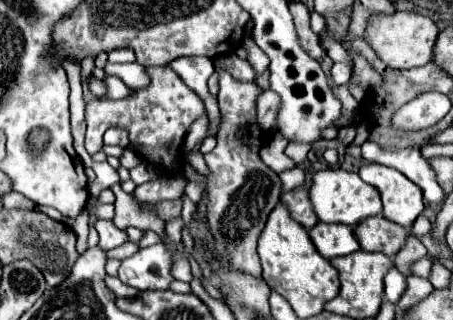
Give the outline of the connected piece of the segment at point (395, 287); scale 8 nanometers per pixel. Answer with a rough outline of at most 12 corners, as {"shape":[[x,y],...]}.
{"shape":[[392,268],[384,278],[386,300],[396,304],[406,290],[406,276]]}

